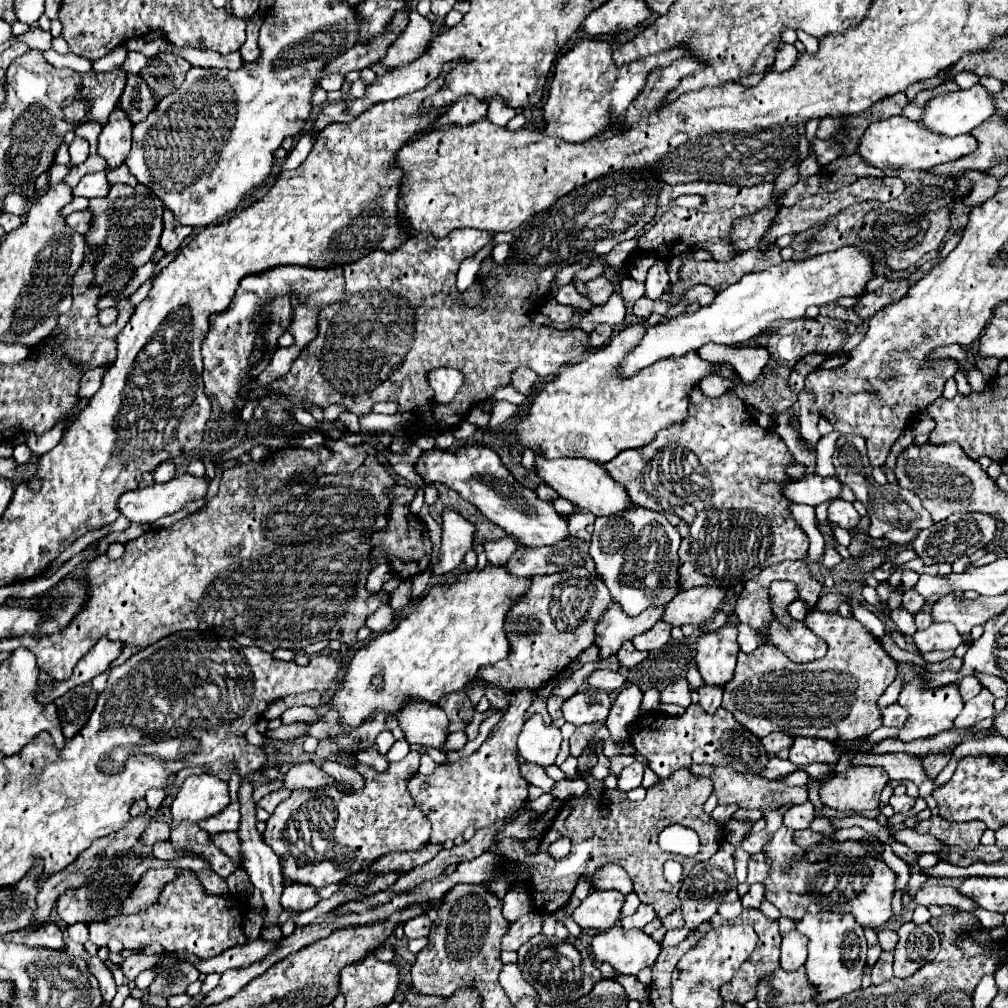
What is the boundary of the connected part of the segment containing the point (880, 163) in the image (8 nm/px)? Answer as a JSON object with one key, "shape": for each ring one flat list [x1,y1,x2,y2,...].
{"shape":[[892,116,888,120,880,120,880,122,872,122,864,136,860,138,860,146,858,146,858,154,860,158,874,168,894,168,894,170,930,170,938,164,946,164,952,160,958,160,960,156,966,156,970,152,976,150,976,138,972,138,970,134,962,134,962,136,934,136,928,130,924,130,922,124,912,122,912,120,904,120,904,116]]}

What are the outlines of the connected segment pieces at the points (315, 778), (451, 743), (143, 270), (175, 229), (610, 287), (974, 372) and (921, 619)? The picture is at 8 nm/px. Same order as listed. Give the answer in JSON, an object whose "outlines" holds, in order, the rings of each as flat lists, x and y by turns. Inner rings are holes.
{"outlines":[[[302,762,302,764,294,764,286,774,284,774,284,788,288,790,298,790,298,788,306,788,306,790,316,790,322,786,334,786,340,792,354,792,354,788,336,782,332,776,328,776,318,764,314,762]],[[454,732,454,734,450,734,450,736,448,736,448,742,446,742,446,748,444,748,444,752,462,748,462,746,466,744,466,740,468,740,466,732]],[[150,262,150,264,140,266,140,268,138,268,138,272,136,272,136,278,134,278,134,282,132,282,132,286,130,286,130,288,124,292,124,296,130,296,132,292,136,292,136,290,138,290,138,286,140,286,140,284,144,284,144,282,146,282,146,280,152,276,154,266,156,266,156,264,152,264,152,262]],[[168,208,164,210,164,232,162,232,160,244,166,250,166,254,170,254,172,250,180,248,182,242,184,242,184,238,190,236,190,232,192,232,192,228,182,226,180,222,176,222,174,216,172,216,172,212,168,212]],[[598,276,594,280,590,280,588,284,588,298,594,302,594,304,604,304,612,294,614,294,614,284,606,278,606,276]],[[972,368,972,370,968,372,968,384,970,384,972,390,976,390,976,392,982,392,982,390,984,390,986,380,984,380,984,376,982,376,982,372,980,372,978,368]],[[926,600,924,608,914,616,916,618,916,626,920,630,924,630,928,624,932,624,932,606,934,606,934,600]]]}

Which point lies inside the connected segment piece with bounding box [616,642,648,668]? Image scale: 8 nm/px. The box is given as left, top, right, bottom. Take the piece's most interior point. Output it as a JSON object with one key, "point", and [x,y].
{"point":[628,656]}

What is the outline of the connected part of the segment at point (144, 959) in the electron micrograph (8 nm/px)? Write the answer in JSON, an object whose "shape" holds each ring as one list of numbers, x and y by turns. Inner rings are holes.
{"shape":[[144,954,128,956,128,958,124,960,124,964,122,964,122,972,124,972,124,976,126,976,128,980,134,980,140,972,158,968,160,962,162,962,162,958,156,956,156,954,152,954,152,956,144,956]]}

